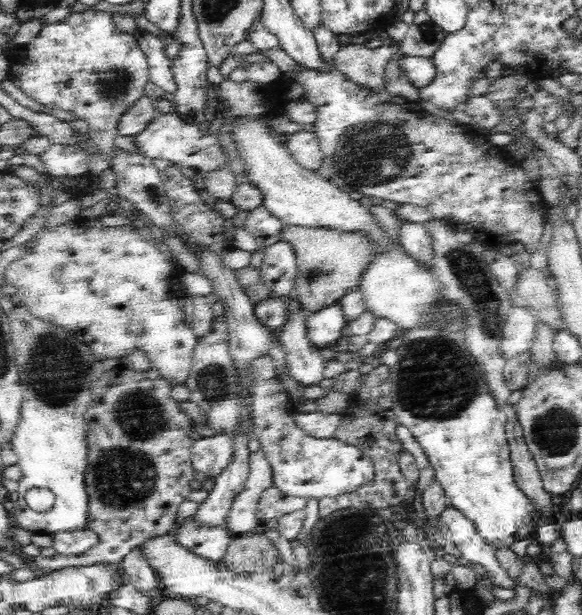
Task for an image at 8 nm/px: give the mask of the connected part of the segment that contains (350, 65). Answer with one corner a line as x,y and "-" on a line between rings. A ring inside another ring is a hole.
397,42
381,45
374,49
358,44
340,45
339,50
334,56
334,64
338,71
341,71
355,84
379,92
379,90
385,89
385,67
393,58
393,55
399,52
401,52
401,48

